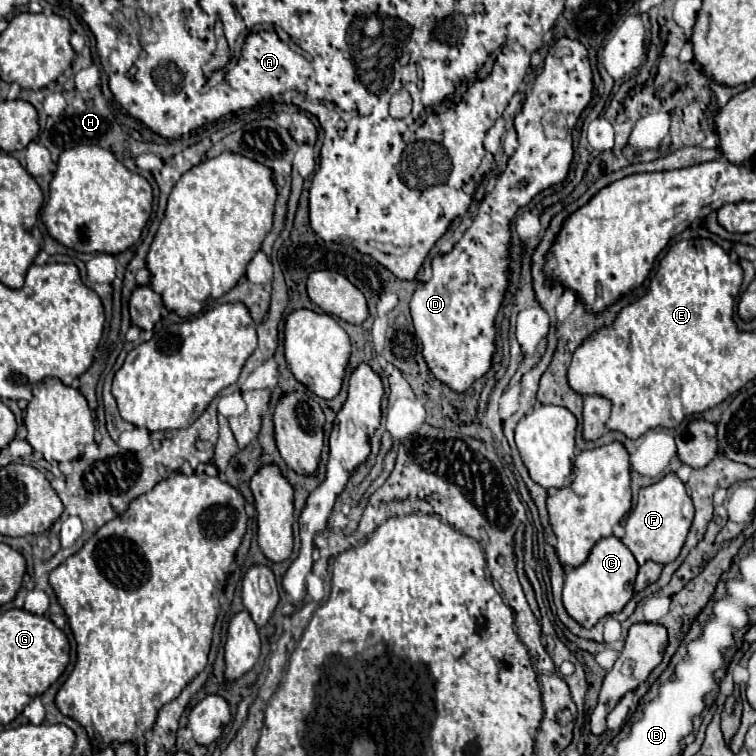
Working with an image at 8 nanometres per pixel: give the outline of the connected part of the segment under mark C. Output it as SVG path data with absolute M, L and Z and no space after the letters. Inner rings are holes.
M616 536L598 540L588 560L566 574L562 600L568 616L574 618L582 628L592 628L600 618L622 612L622 608L628 604L628 600L634 594L632 586L634 586L636 574L638 574L638 564L632 552Z

